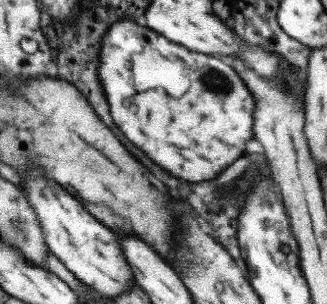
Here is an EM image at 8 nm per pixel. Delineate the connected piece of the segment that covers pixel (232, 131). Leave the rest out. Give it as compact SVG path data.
M130 19L109 27L102 44L100 81L104 85L112 117L124 135L140 147L154 163L186 181L212 179L239 157L246 155L245 142L252 135L254 99L244 81L224 59L209 56L162 37L157 30L138 26Z

